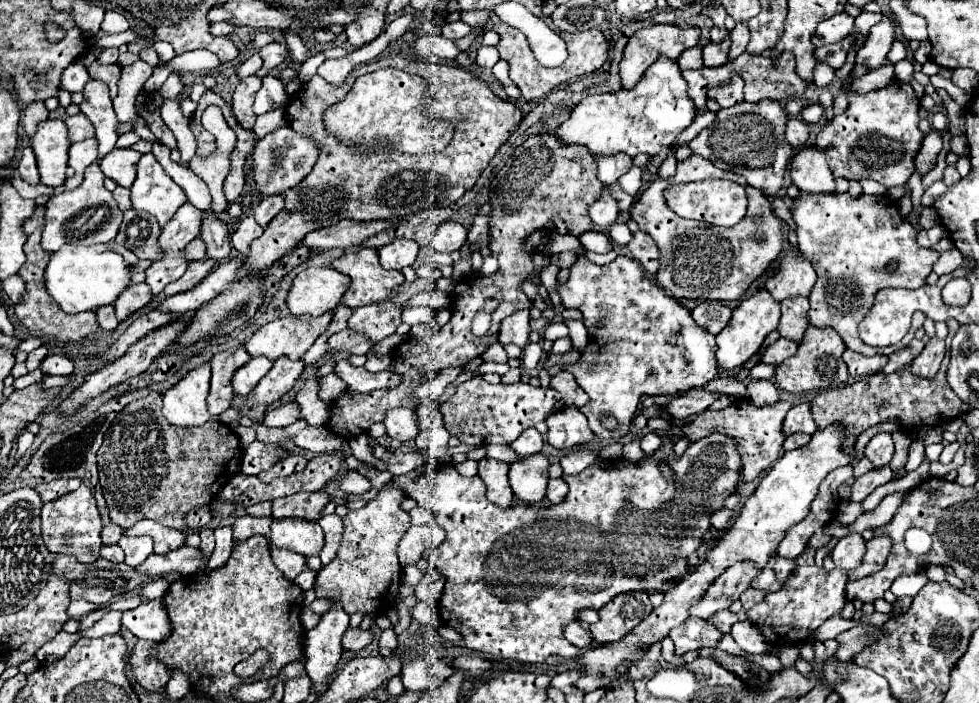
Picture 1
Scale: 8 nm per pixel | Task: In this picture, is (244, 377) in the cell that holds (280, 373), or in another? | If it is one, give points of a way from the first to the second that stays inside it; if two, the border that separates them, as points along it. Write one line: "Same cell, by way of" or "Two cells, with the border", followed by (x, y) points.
Two cells, with the border (247, 395), (271, 371), (274, 361)

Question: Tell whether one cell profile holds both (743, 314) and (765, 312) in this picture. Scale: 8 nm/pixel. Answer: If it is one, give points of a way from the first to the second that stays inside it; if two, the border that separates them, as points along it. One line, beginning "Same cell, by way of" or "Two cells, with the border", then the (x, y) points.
Same cell, by way of (754, 318)

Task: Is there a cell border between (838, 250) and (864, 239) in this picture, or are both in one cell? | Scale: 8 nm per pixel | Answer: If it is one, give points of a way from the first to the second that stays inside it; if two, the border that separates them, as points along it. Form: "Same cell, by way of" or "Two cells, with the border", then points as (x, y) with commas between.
Same cell, by way of (851, 246)

